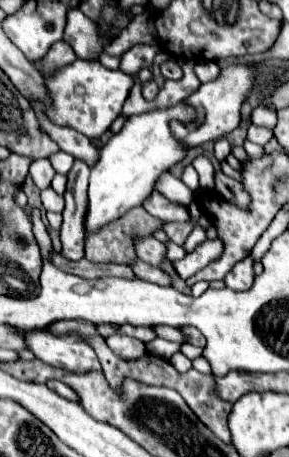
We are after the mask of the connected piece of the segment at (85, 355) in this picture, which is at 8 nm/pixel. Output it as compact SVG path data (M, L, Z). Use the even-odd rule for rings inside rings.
M33 330L27 332L29 350L49 366L63 368L67 372L85 374L91 370L101 372L101 364L89 344L75 334L55 336L49 332Z

